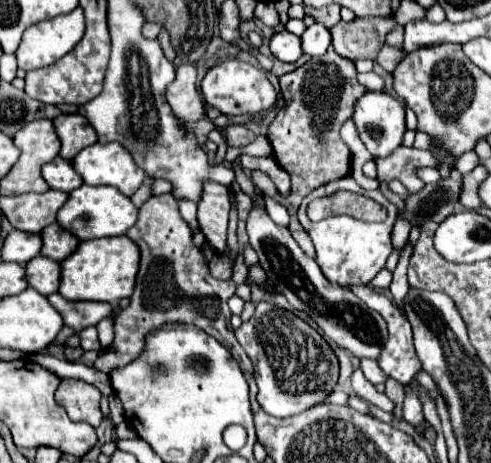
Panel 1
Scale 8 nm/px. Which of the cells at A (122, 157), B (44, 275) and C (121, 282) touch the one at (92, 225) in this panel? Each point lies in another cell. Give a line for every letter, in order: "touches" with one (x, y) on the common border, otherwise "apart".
A: touches (110, 186)
B: apart
C: touches (102, 237)

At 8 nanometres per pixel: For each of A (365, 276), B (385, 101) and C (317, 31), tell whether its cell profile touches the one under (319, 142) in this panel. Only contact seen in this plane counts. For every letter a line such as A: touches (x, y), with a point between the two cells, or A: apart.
A: touches (300, 205)
B: touches (355, 102)
C: touches (321, 54)

